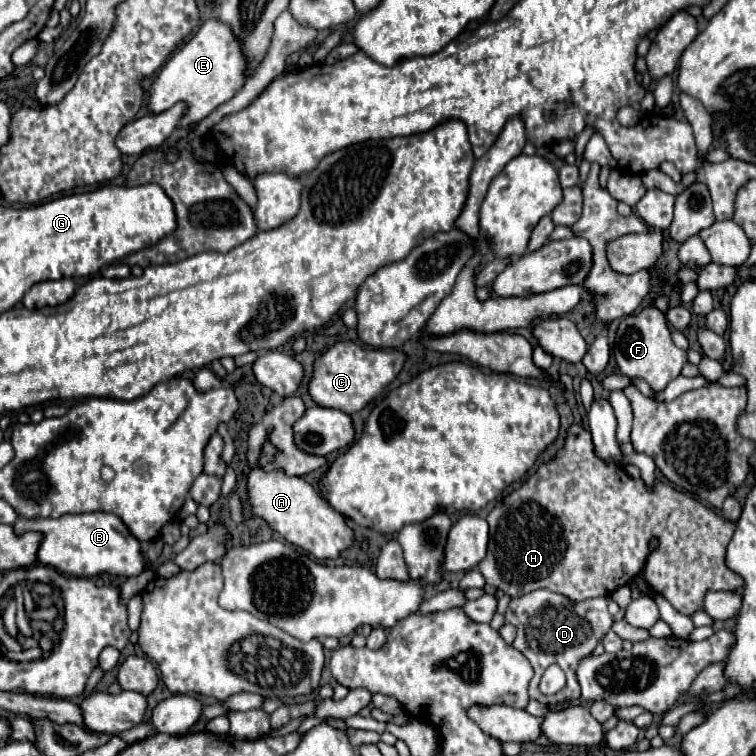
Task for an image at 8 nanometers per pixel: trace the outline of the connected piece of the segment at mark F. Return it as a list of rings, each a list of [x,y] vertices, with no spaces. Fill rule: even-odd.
[[[646,306],[644,310],[624,316],[620,320],[614,342],[614,358],[622,374],[646,380],[656,392],[664,390],[664,386],[668,386],[674,378],[678,378],[682,366],[686,364],[686,352],[674,346],[666,318],[654,306]]]

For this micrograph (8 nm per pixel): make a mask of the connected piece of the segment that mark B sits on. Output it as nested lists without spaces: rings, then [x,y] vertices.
[[[90,512],[90,514],[64,514],[60,518],[38,518],[24,520],[18,518],[14,524],[18,534],[26,530],[40,530],[44,540],[38,550],[38,560],[46,566],[56,568],[58,572],[92,578],[98,574],[114,574],[114,576],[140,576],[146,560],[142,556],[142,546],[136,536],[124,526],[124,522],[116,514],[106,512]]]

